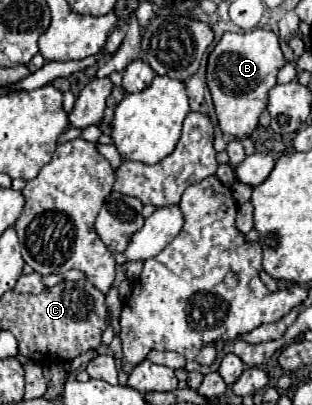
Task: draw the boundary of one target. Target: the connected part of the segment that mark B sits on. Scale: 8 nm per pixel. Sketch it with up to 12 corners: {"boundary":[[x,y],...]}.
{"boundary":[[267,29],[225,33],[207,61],[223,135],[259,127],[285,65]]}

